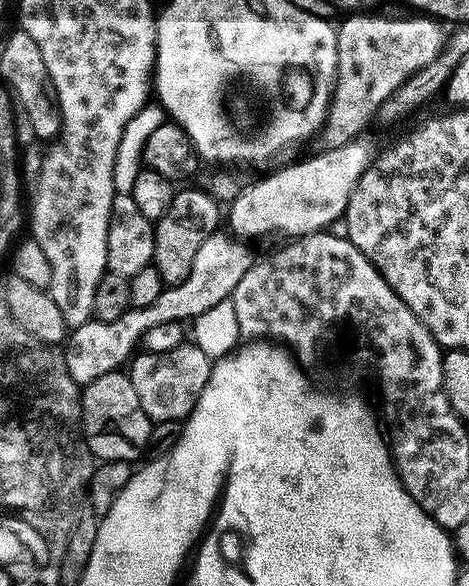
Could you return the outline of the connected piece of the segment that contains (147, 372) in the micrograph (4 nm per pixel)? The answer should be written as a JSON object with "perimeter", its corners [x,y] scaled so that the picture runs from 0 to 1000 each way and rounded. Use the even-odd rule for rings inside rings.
{"perimeter":[[[394,582],[380,596],[362,596],[362,602],[292,604],[279,614],[277,638],[286,664],[294,669],[294,684],[303,684],[303,698],[313,705],[316,713],[326,722],[399,715],[403,705],[414,698],[431,664],[439,664],[439,650],[452,635],[452,623],[454,614],[443,613],[439,602],[431,602],[431,596],[422,596],[407,582]]]}

